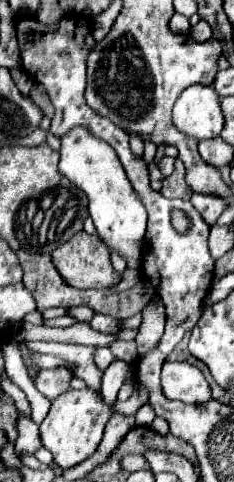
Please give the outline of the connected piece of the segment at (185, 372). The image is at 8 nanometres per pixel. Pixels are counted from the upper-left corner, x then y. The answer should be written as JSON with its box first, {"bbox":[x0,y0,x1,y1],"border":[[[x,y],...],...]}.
{"bbox":[161,361,211,403],"border":[[[167,361],[161,371],[161,387],[167,399],[177,399],[183,403],[203,403],[211,399],[209,383],[203,373],[191,363],[171,363]]]}

